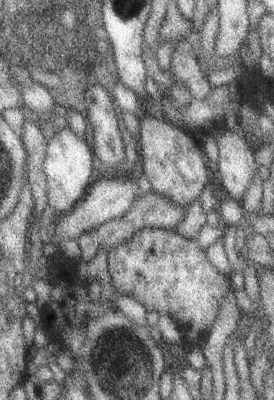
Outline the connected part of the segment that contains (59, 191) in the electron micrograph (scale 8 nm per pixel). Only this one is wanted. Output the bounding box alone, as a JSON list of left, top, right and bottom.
[42,126,97,216]

